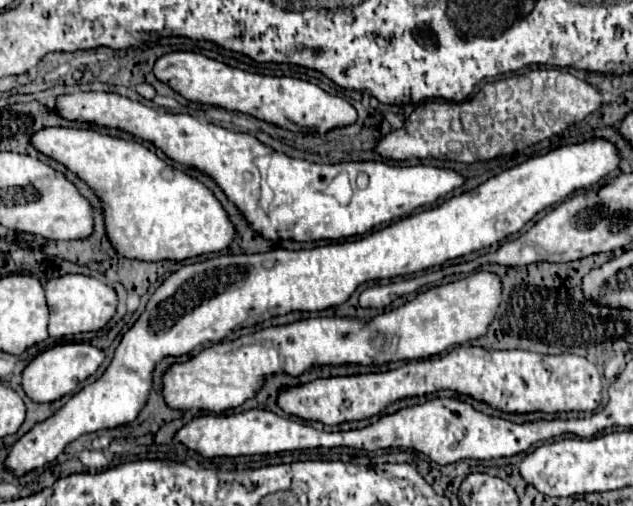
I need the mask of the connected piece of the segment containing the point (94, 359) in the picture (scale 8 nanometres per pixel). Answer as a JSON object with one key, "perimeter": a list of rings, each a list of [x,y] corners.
{"perimeter":[[[57,344],[37,358],[33,358],[25,370],[23,370],[23,392],[33,400],[33,402],[55,402],[61,396],[73,392],[79,382],[89,378],[91,374],[97,372],[99,368],[99,356],[103,352],[91,344]]]}

